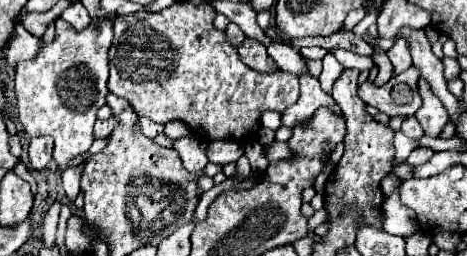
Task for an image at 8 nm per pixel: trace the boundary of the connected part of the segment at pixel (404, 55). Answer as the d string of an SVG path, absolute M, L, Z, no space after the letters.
M396 37L396 43L390 51L386 51L386 55L390 57L390 63L394 67L394 73L392 77L400 75L402 71L406 71L410 65L412 65L412 59L410 59L410 49L406 47L406 39L398 39Z

